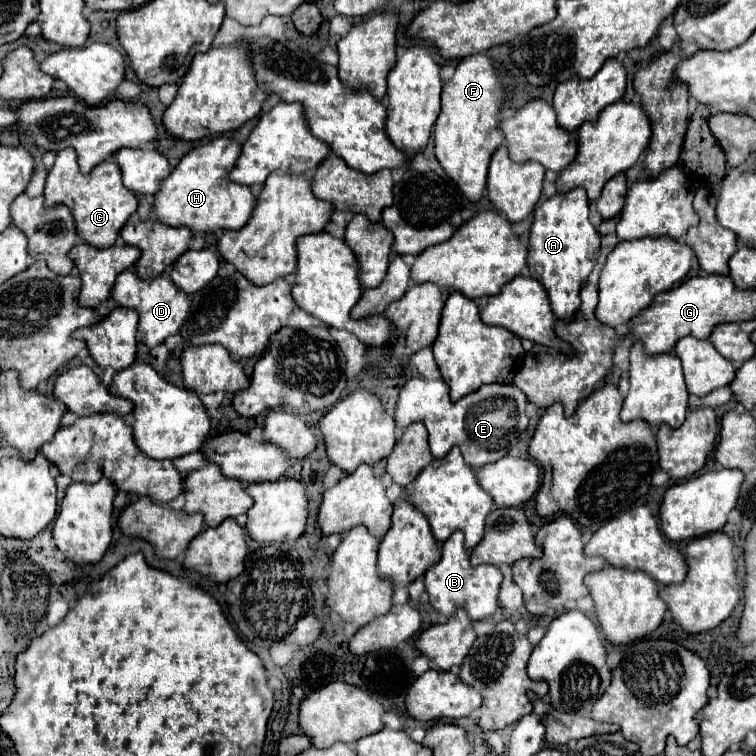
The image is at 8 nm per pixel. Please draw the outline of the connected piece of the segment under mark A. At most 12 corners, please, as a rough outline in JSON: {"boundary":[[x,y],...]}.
{"boundary":[[584,188],[534,212],[528,260],[558,320],[580,308],[600,234]]}

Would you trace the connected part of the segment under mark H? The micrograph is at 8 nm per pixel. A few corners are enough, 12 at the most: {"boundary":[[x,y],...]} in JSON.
{"boundary":[[240,144],[190,150],[152,202],[158,222],[192,236],[238,230],[248,186],[226,180]]}

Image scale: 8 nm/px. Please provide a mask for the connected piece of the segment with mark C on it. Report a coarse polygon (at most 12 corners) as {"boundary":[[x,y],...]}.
{"boundary":[[74,148],[56,154],[44,204],[68,206],[78,238],[116,244],[138,208],[120,168],[82,174]]}

